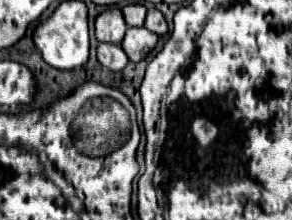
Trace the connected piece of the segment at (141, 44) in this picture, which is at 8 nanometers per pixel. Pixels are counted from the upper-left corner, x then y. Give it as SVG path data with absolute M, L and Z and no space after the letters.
M129 28L121 42L121 48L125 50L131 62L141 62L155 48L157 40L159 36L149 32L147 28Z

